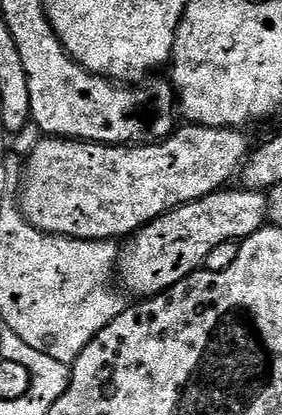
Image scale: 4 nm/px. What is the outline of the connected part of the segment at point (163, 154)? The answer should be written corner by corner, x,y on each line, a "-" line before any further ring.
184,123
170,134
165,141
159,141
156,145
100,145
96,141
70,141
63,137
45,136
32,149
32,154
26,157
24,176
22,178
22,208
28,222
38,227
44,233
56,233
59,237
77,237
87,241
110,241
113,239
127,238
135,234
143,225
149,225
154,219
158,219
163,213
169,213
177,209
179,205
185,205
191,201
202,199
211,193
218,193
229,184
232,176
239,174
244,168
245,161
250,156
250,144
248,145
247,132
238,129
219,129
218,127
206,127

